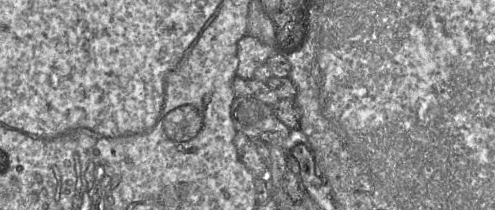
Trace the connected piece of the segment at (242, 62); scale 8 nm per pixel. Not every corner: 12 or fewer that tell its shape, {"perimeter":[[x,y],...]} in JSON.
{"perimeter":[[246,34],[237,45],[236,75],[252,79],[275,47]]}

